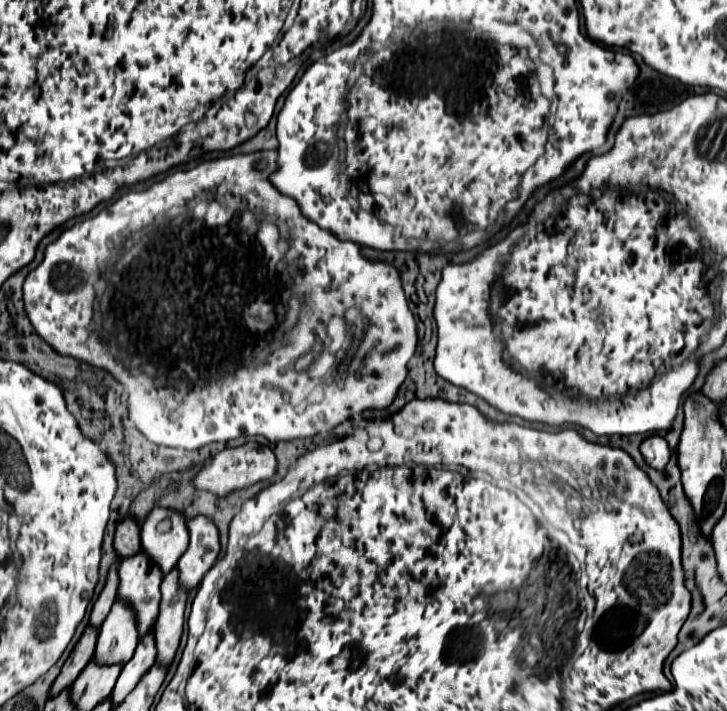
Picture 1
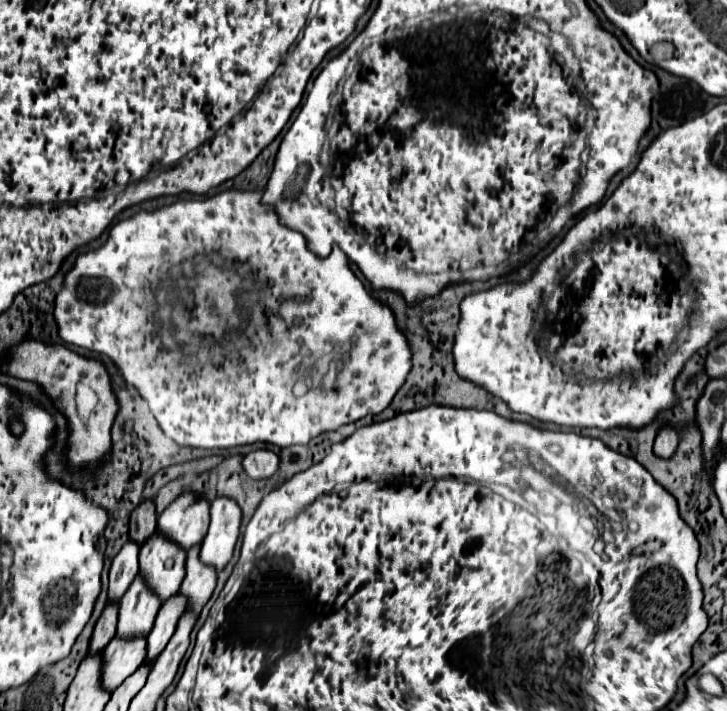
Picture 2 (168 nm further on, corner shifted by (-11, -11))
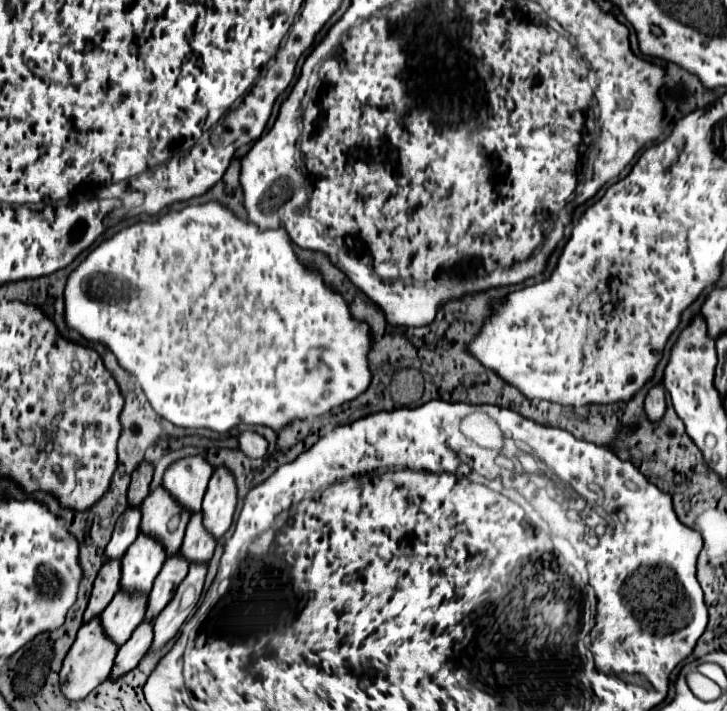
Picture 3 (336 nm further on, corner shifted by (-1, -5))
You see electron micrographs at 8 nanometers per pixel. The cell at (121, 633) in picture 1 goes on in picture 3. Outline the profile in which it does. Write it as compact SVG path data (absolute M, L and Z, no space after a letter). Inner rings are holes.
M139 534L137 540L129 546L129 550L123 556L123 568L121 568L121 588L127 592L149 592L149 586L153 586L153 578L157 576L157 570L161 570L163 562L167 558L165 548L161 542L147 534Z

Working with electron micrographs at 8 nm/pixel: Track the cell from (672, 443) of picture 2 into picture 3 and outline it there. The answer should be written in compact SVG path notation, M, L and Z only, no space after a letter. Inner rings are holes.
M659 382L659 384L655 384L651 390L649 390L649 394L647 394L647 398L645 398L645 414L647 414L647 418L649 420L659 420L663 414L665 414L665 388L663 388L663 384Z

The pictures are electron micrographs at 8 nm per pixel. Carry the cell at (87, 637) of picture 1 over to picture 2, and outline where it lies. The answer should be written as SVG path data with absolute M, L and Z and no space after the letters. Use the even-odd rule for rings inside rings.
M107 604L101 618L95 624L93 636L91 636L91 646L89 646L89 656L97 656L105 650L105 646L115 638L115 628L117 628L117 604Z

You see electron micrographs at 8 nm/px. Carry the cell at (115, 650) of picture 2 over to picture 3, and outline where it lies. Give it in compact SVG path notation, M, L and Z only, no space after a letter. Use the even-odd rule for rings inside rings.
M119 590L103 610L101 624L105 628L105 634L115 644L129 640L129 634L143 622L147 610L145 598L147 594L127 594L125 590Z

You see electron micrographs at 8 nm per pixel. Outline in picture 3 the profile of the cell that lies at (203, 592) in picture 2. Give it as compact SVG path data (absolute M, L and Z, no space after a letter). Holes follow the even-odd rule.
M203 512L193 514L181 546L181 552L185 554L185 558L189 558L189 562L209 562L213 556L215 544L217 544L215 536L203 526Z

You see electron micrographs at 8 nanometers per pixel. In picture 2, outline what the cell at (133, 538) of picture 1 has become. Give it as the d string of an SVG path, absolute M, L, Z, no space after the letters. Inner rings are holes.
M141 502L131 514L129 538L137 544L145 544L157 532L157 514L153 502Z

